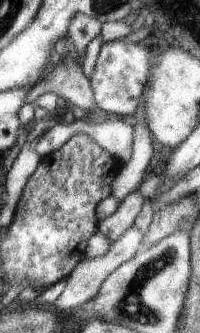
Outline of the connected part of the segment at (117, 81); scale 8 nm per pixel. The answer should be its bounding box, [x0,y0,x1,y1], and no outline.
[89,40,152,115]

